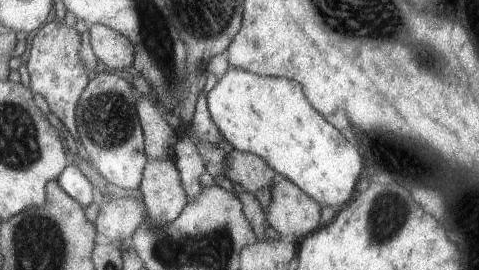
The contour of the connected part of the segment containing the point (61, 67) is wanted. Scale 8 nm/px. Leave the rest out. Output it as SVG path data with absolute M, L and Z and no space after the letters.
M53 20L41 25L31 38L31 48L25 63L29 74L29 90L32 94L40 94L53 113L75 140L78 142L78 132L74 115L75 105L79 95L90 79L86 68L79 58L80 34L74 27L65 26L64 22Z

